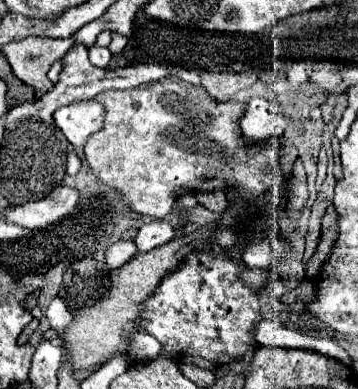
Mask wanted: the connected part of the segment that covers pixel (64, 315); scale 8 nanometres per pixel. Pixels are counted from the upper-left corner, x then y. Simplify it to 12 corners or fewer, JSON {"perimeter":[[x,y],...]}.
{"perimeter":[[51,301],[45,317],[65,345],[65,331],[71,323],[65,301]]}

